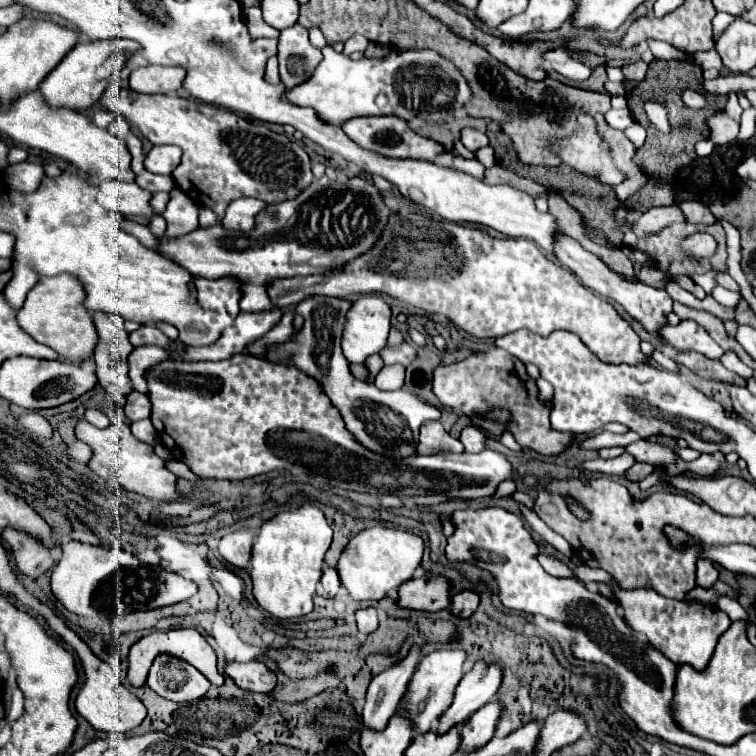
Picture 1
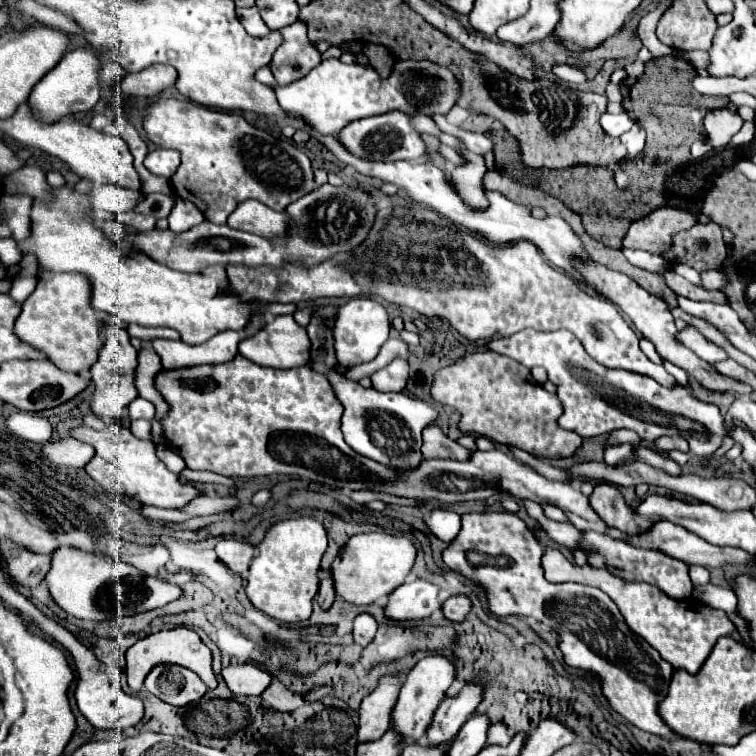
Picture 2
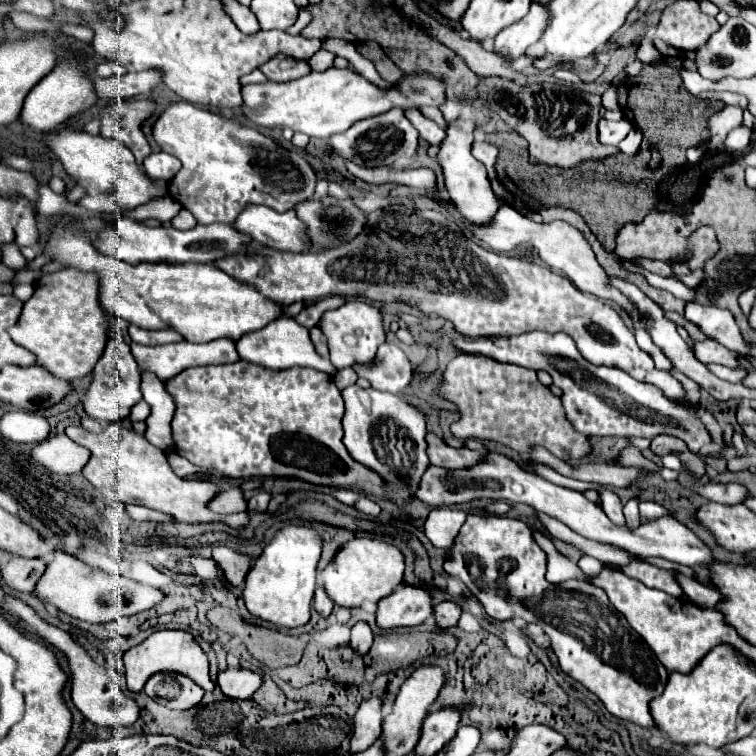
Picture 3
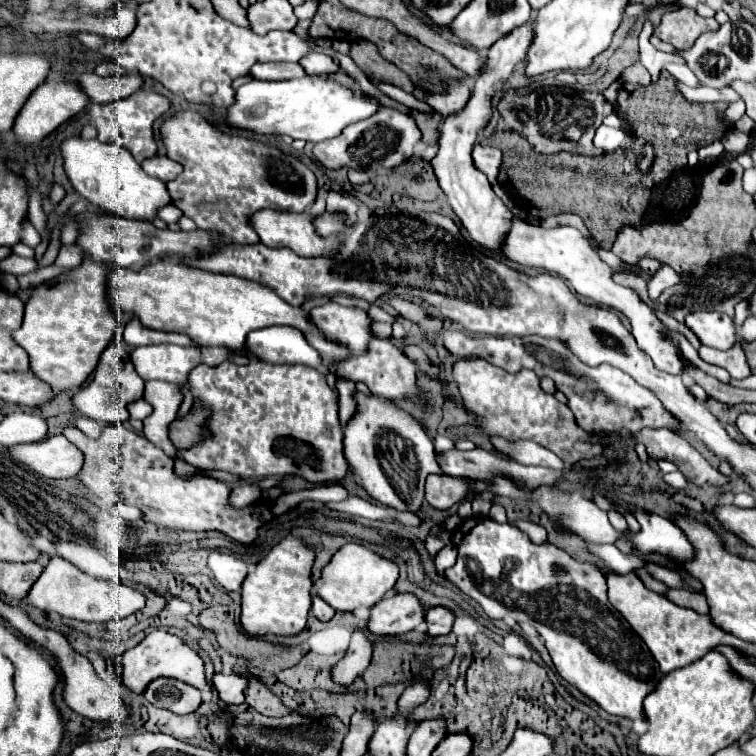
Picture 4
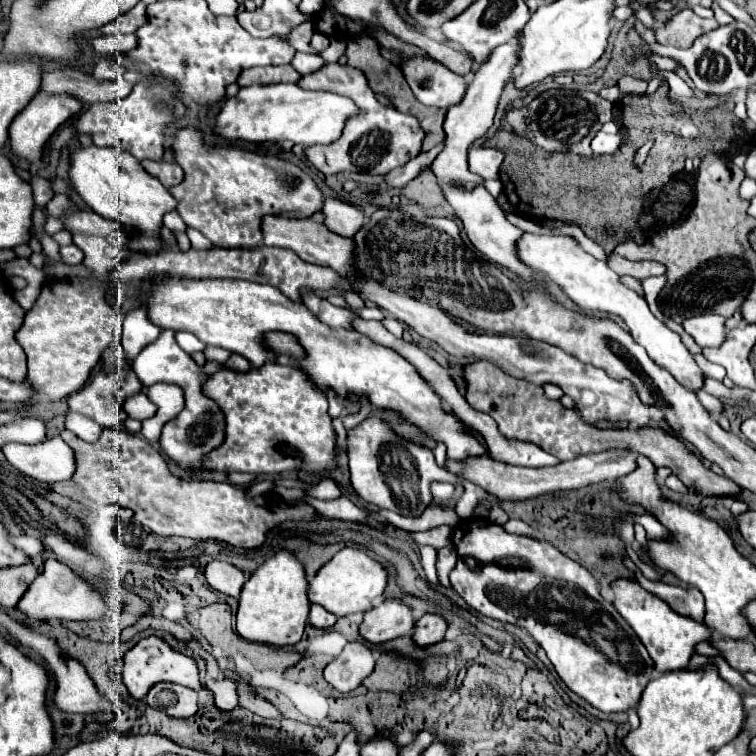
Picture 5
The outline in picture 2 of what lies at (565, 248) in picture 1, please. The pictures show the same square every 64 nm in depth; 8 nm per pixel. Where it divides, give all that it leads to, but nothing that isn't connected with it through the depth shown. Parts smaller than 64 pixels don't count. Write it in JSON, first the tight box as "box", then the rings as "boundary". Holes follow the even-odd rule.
{"box":[576,260,752,396],"boundary":[[[580,260],[580,264],[576,264],[576,268],[582,270],[580,276],[586,278],[586,284],[588,284],[594,292],[598,292],[600,296],[612,300],[612,302],[632,320],[632,324],[656,346],[658,354],[660,354],[664,360],[670,360],[672,364],[684,368],[694,380],[698,380],[698,382],[700,382],[704,388],[708,388],[708,390],[730,392],[730,394],[736,394],[736,396],[748,396],[748,394],[752,392],[752,388],[750,388],[748,384],[738,382],[738,380],[734,380],[734,378],[730,378],[730,376],[724,376],[724,374],[716,372],[712,364],[700,360],[692,350],[684,348],[682,344],[678,344],[678,342],[674,340],[674,334],[676,334],[674,318],[672,318],[670,306],[668,306],[668,302],[666,302],[664,298],[660,298],[660,296],[656,296],[656,294],[650,294],[650,292],[644,290],[638,282],[634,282],[632,278],[628,278],[626,274],[608,270],[606,266],[602,266],[602,264],[594,262],[594,260]]]}

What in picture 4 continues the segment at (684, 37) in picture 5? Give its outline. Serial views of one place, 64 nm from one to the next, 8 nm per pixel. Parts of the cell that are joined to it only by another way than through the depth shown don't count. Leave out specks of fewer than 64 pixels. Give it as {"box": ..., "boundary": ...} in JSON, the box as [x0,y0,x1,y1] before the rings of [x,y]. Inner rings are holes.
{"box":[654,6,720,50],"boundary":[[[680,6],[678,10],[666,12],[662,16],[662,22],[654,28],[654,34],[678,50],[688,50],[700,34],[716,30],[718,26],[720,24],[714,18],[702,18],[696,14],[696,10]]]}

